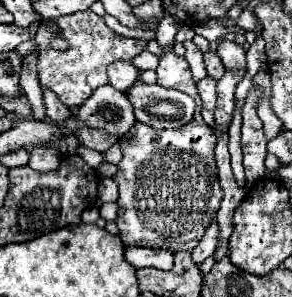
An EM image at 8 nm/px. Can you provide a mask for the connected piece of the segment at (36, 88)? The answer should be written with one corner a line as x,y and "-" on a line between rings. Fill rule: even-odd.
37,51
25,55
23,71
21,71
21,87
33,107
33,119
47,119
43,107
43,93
39,85
39,71
37,71

